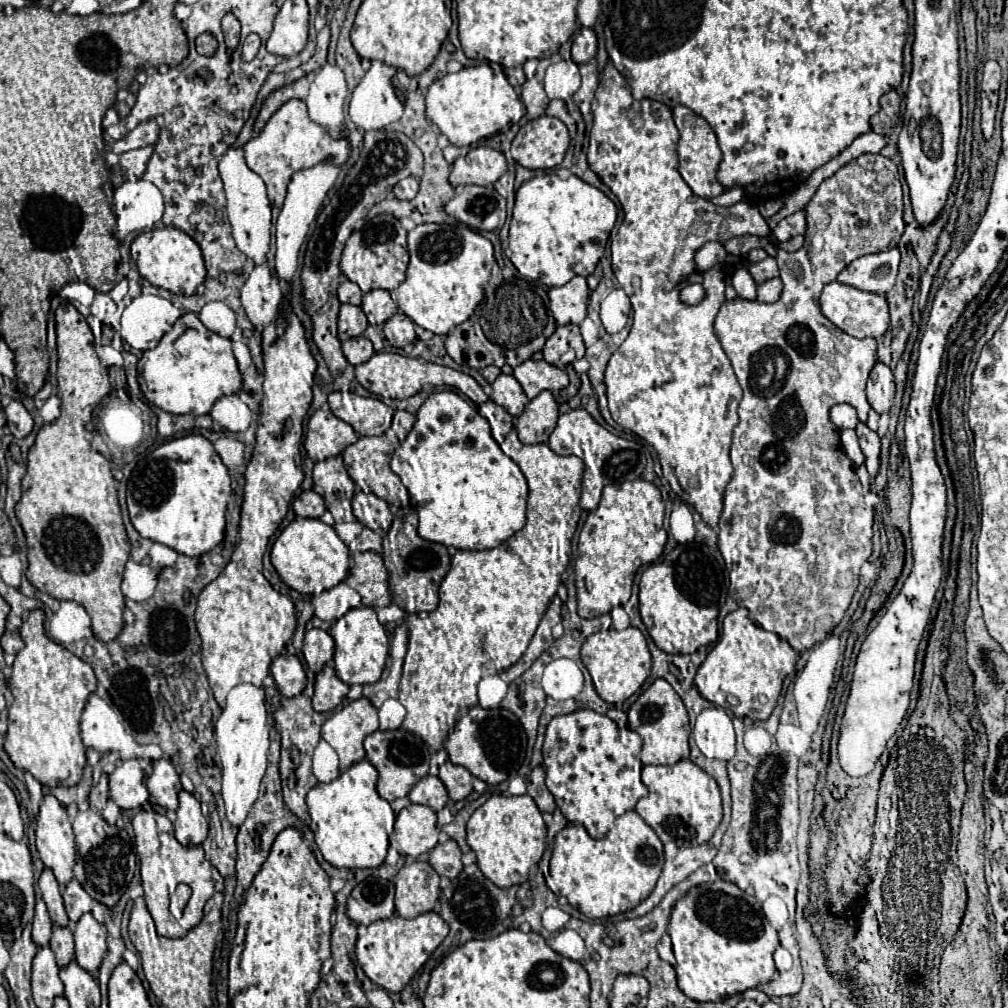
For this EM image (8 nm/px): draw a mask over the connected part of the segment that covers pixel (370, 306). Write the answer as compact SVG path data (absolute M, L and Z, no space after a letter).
M375 289L371 293L365 293L361 307L371 325L383 325L389 317L393 317L397 313L397 305L391 299L389 291L385 291L385 289Z

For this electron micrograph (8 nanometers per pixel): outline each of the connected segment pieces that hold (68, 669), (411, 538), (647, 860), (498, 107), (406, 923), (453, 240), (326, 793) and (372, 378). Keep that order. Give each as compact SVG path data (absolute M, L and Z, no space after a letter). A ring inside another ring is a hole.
M33 609L19 629L25 647L15 655L9 681L13 703L9 707L5 751L17 769L29 771L41 785L49 789L75 787L81 783L87 761L79 721L89 695L97 689L97 679L89 663L45 635L43 621L45 613Z
M397 509L387 539L389 539L389 551L387 555L383 555L383 559L389 571L389 587L393 593L393 603L407 613L435 611L439 601L437 595L439 585L451 565L451 557L447 549L437 543L425 541L417 535L417 513L413 509Z
M627 811L621 817L617 817L613 829L603 839L589 837L583 825L567 825L557 833L551 855L551 877L555 879L559 895L567 897L567 901L589 919L603 919L633 909L655 889L655 883L661 875L661 867L663 845L655 831L635 811Z
M489 65L463 67L457 73L449 73L431 83L427 91L427 117L441 129L451 145L469 147L479 139L491 137L507 125L519 123L525 115L525 107L509 85L501 71L493 71Z
M423 913L415 919L403 919L391 915L371 923L357 939L357 961L365 975L389 993L401 993L411 977L421 969L421 965L433 955L433 951L443 943L449 933L449 925L437 913Z
M431 223L431 225L417 225L413 231L409 231L407 249L411 261L407 267L407 279L397 289L397 305L419 327L429 329L435 335L445 335L455 325L467 321L481 303L481 299L485 297L485 285L490 280L492 266L495 263L493 245L467 225Z
M359 761L351 765L347 771L343 771L335 781L323 785L319 783L315 789L307 793L307 807L311 815L311 829L315 833L315 843L319 851L323 853L325 861L329 861L335 867L379 867L385 861L387 855L387 833L385 833L385 817L383 811L391 809L391 805L379 797L377 789L377 769L369 761Z
M375 353L367 363L355 367L355 375L367 391L371 391L383 399L389 399L389 397L391 399L409 399L415 393L419 393L423 389L423 385L435 385L435 387L447 385L447 387L455 387L457 391L467 395L475 405L489 401L489 397L485 395L485 391L481 389L481 385L473 377L469 377L461 371L437 365L437 363L427 363L427 361L397 355L397 353Z

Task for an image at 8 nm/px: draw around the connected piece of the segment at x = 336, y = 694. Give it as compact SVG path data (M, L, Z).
M329 661L317 673L317 679L315 679L315 695L313 695L313 709L317 713L333 711L335 707L339 707L347 699L347 693L349 693L349 685L343 683L337 677L337 673L333 669L333 663Z

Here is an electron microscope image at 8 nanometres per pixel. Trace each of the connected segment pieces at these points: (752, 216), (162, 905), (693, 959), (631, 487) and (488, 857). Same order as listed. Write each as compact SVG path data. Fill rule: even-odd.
M607 65L603 71L599 89L595 93L595 99L591 101L591 111L593 127L589 135L591 141L589 141L587 161L591 171L599 175L599 179L619 199L625 213L625 219L611 243L611 253L613 253L613 273L627 295L635 295L639 291L645 291L647 295L649 291L648 297L654 297L657 292L663 294L671 291L679 281L683 281L687 275L691 275L697 269L695 253L707 241L725 243L727 239L733 239L737 235L764 237L772 233L759 209L755 205L749 205L747 201L741 201L731 207L717 207L709 199L691 193L689 185L683 181L683 177L677 171L679 131L673 123L671 109L659 101L633 99L631 87L613 65Z
M141 809L133 817L133 829L135 829L135 847L139 855L139 867L141 867L141 879L143 879L143 891L145 891L145 903L147 909L155 921L157 933L163 937L183 937L189 929L193 929L201 917L203 917L203 905L207 899L223 891L223 877L221 873L205 859L203 847L183 847L175 835L171 821L153 811L153 809ZM179 883L185 883L191 887L191 899L187 907L183 909L183 917L177 921L169 911L169 895L175 891Z
M703 889L687 891L673 907L669 919L669 937L677 959L675 971L679 989L695 1001L723 1001L731 995L743 993L745 989L765 985L777 971L773 961L773 953L779 947L777 931L765 919L761 905L755 899L751 899L751 895L747 895L745 891L735 893Z
M635 479L603 489L599 507L589 513L579 535L579 553L575 561L579 617L595 619L629 601L637 569L655 563L663 553L667 541L663 519L665 505L661 493L649 481Z
M493 795L467 821L467 843L477 855L477 865L483 875L501 889L521 885L529 879L531 869L537 867L543 857L545 837L547 827L541 811L529 795Z

